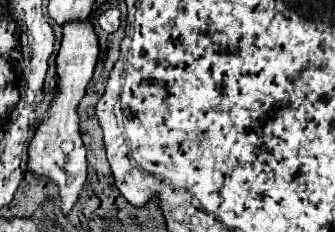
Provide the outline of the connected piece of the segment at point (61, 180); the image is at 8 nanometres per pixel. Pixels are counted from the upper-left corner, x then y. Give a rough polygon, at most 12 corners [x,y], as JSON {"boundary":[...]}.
{"boundary":[[90,20],[66,24],[58,98],[28,148],[68,214],[86,182],[78,104],[98,58]]}

